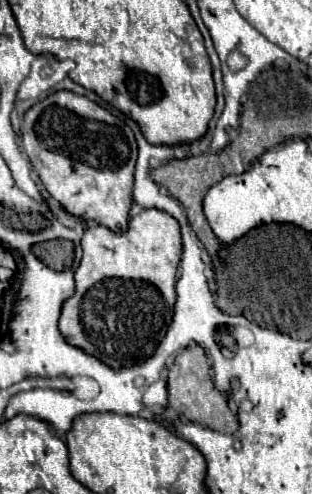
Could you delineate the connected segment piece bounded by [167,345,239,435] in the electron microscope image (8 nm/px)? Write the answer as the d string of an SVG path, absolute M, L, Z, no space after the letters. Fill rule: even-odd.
M191 345L175 357L175 365L169 369L167 383L169 383L169 405L177 413L185 415L189 421L201 423L209 429L215 429L219 433L229 433L229 435L239 429L237 415L231 413L231 409L227 407L227 397L219 393L211 381L211 365L205 357L205 351L199 345Z

